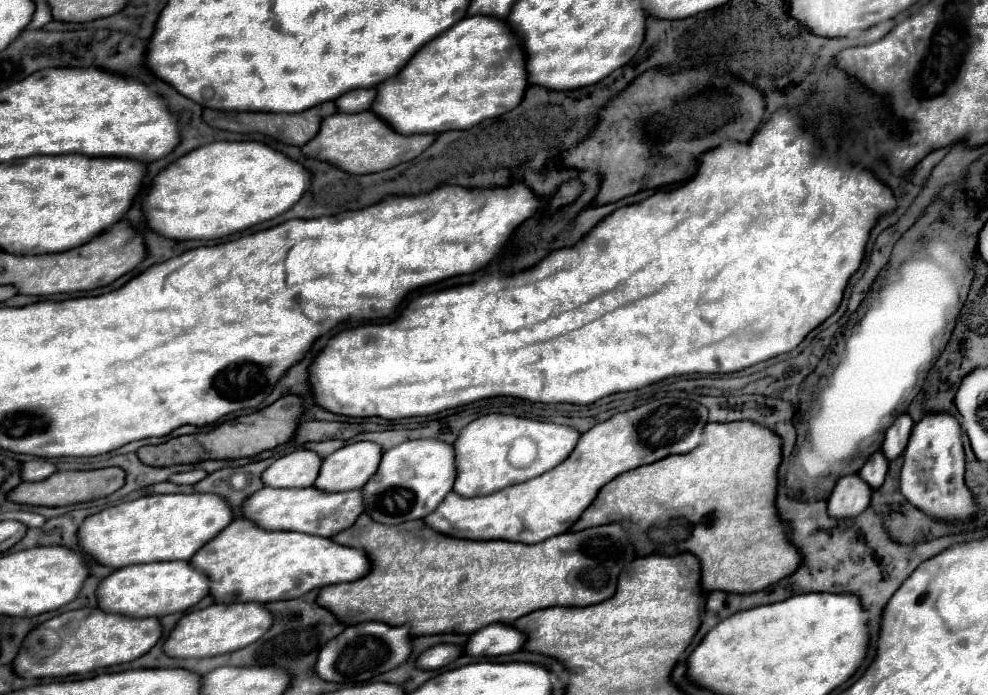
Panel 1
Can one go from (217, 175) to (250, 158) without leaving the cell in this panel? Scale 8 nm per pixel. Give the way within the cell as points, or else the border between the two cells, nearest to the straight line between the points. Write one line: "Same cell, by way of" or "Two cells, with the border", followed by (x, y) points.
Same cell, by way of (236, 167)

